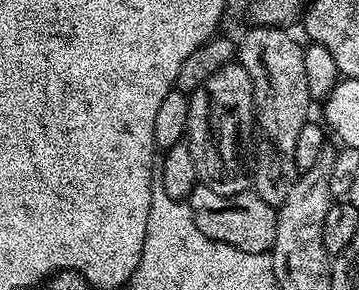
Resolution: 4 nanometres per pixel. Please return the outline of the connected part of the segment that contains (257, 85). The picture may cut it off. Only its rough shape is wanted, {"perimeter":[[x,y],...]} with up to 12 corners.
{"perimeter":[[257,25],[238,41],[258,129],[276,161],[254,191],[286,203],[294,146],[313,100],[305,46],[289,30]]}

